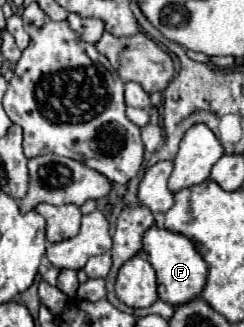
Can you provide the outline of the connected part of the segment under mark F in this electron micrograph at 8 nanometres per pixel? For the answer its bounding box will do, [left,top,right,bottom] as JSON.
[143,225,207,307]

